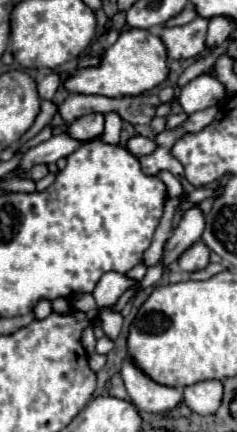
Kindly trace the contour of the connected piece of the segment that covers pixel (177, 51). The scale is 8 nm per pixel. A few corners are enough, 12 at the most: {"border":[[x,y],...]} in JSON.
{"border":[[207,19],[163,27],[159,37],[169,59],[203,53]]}

